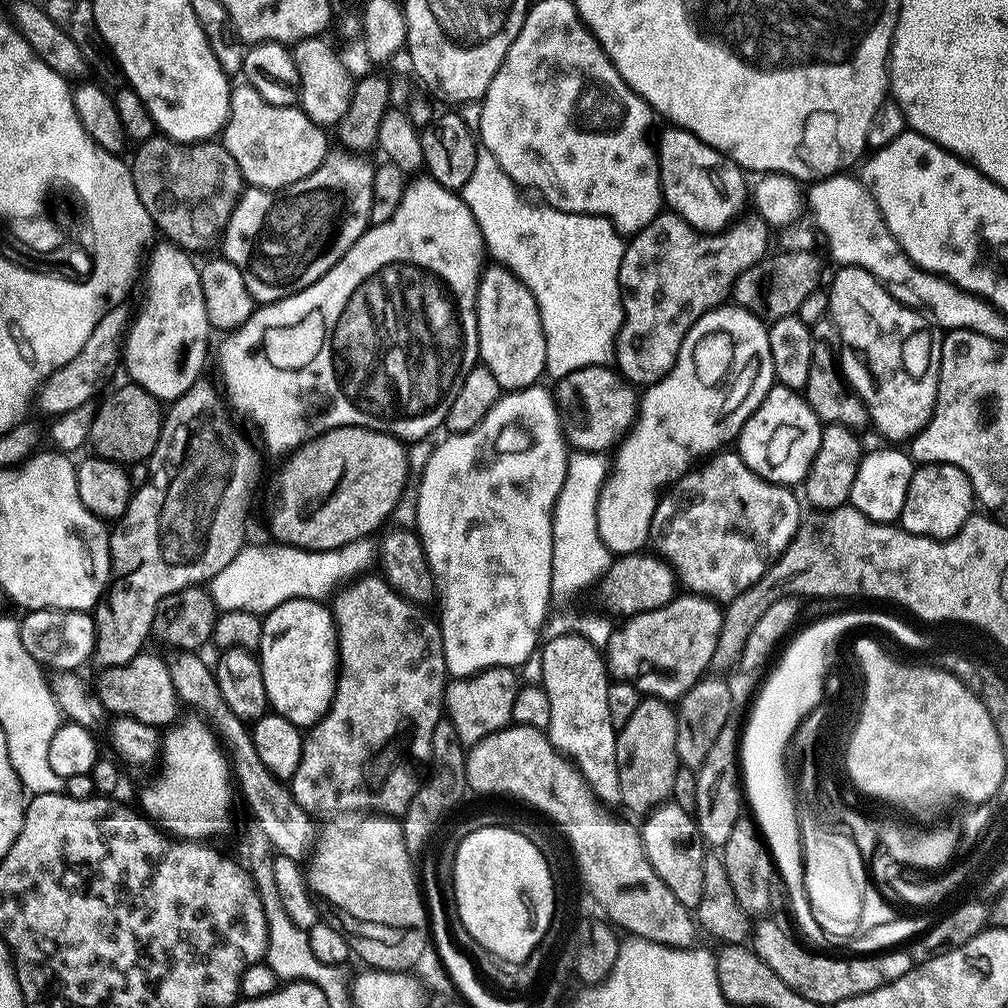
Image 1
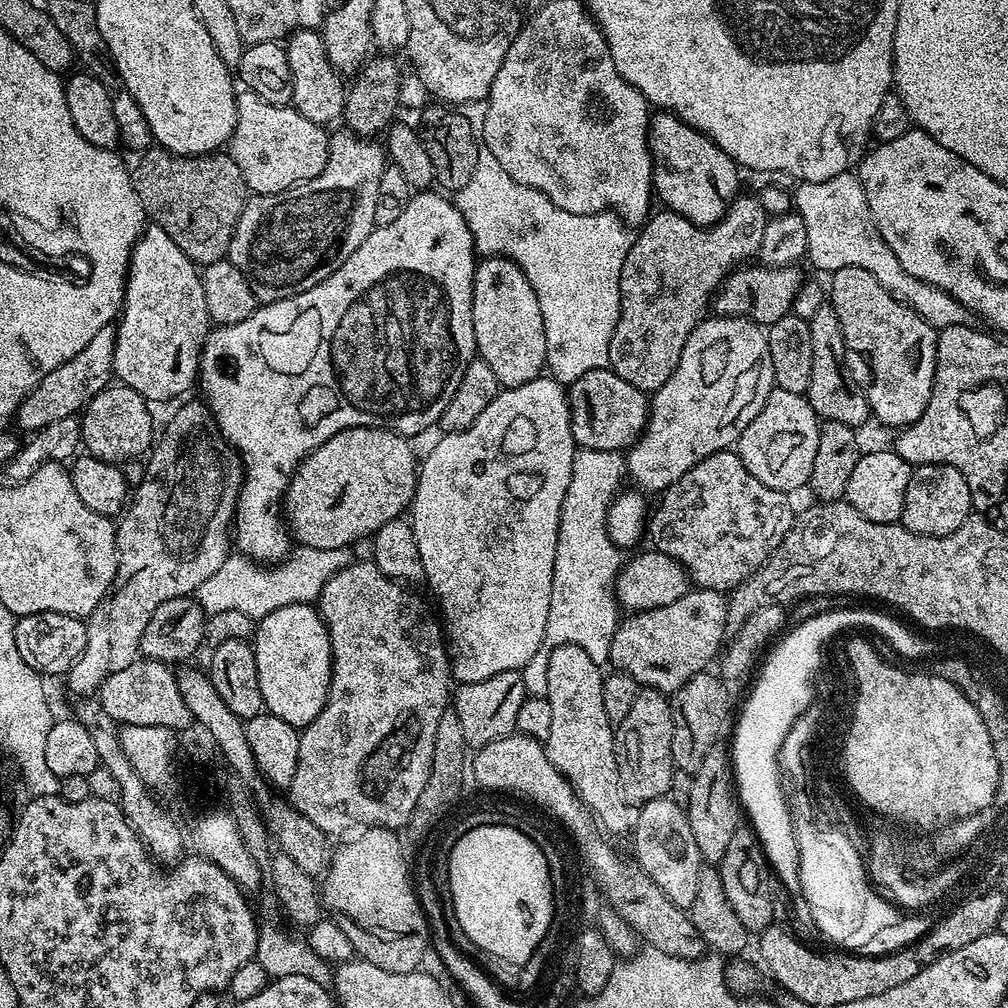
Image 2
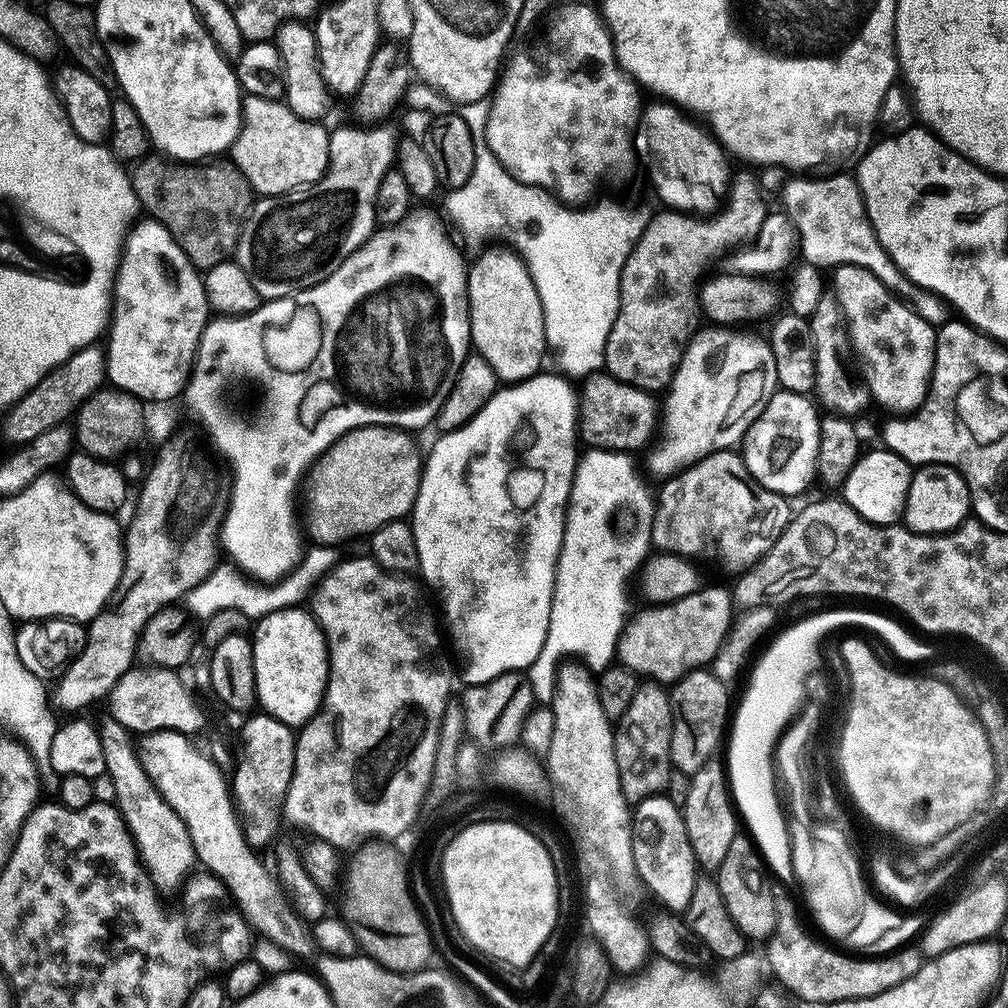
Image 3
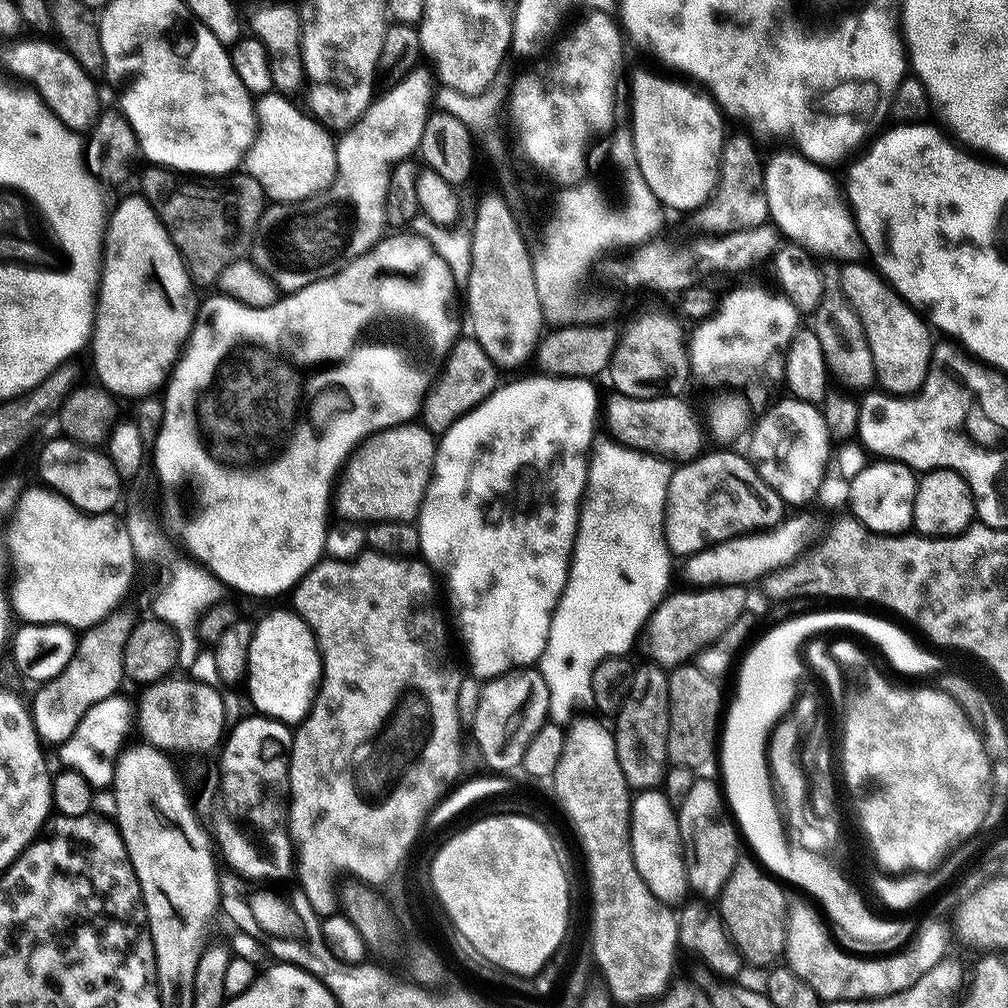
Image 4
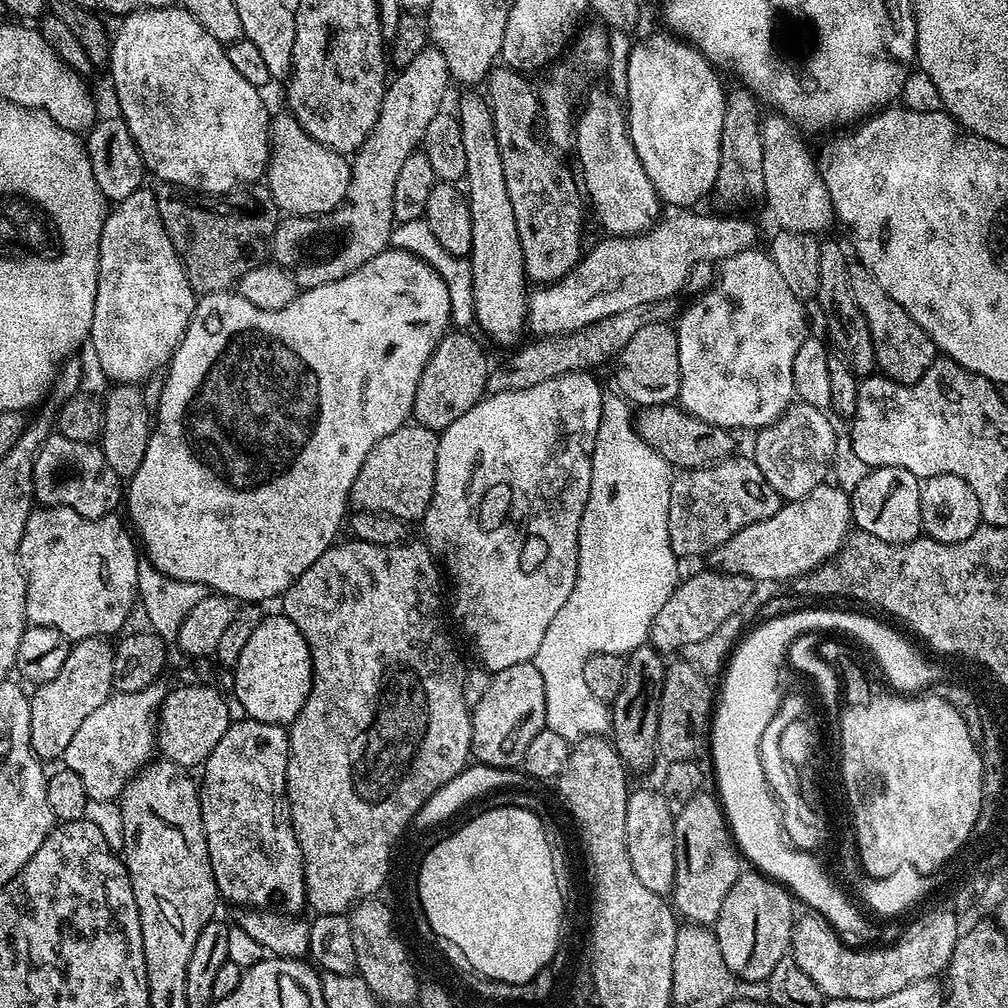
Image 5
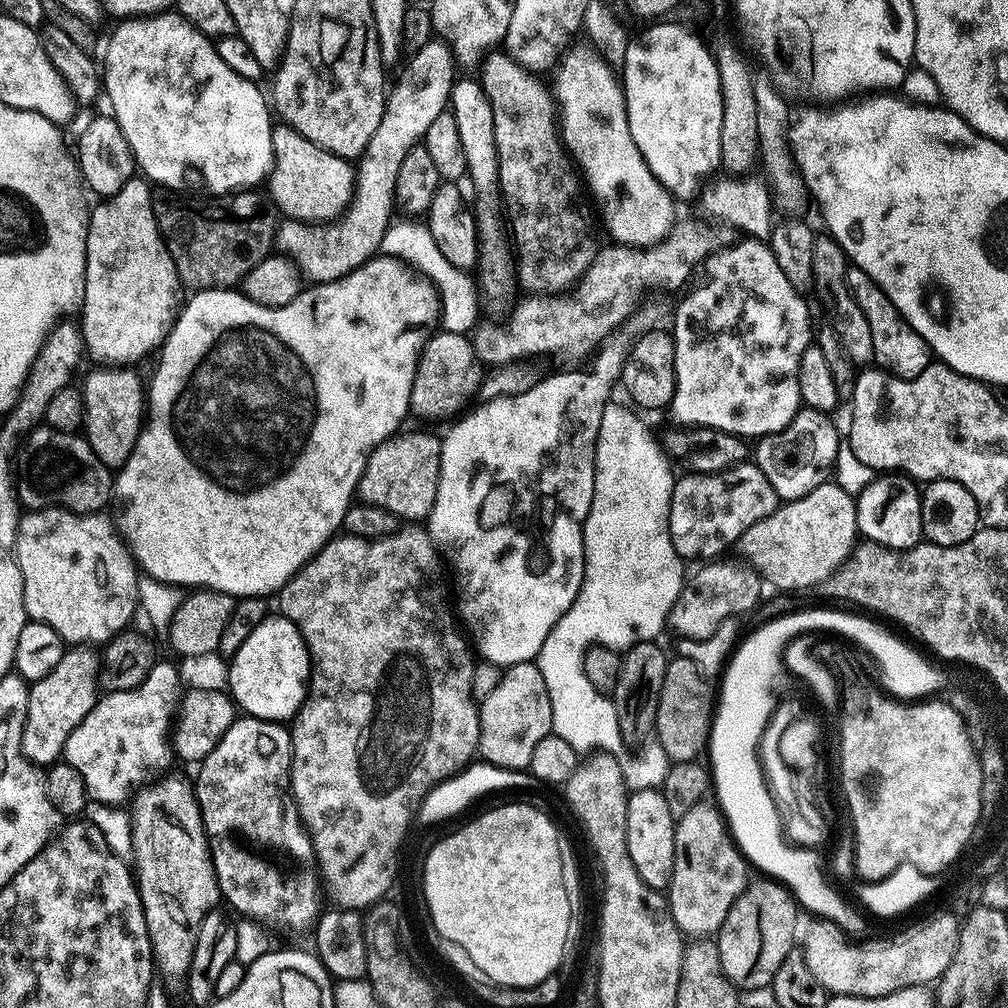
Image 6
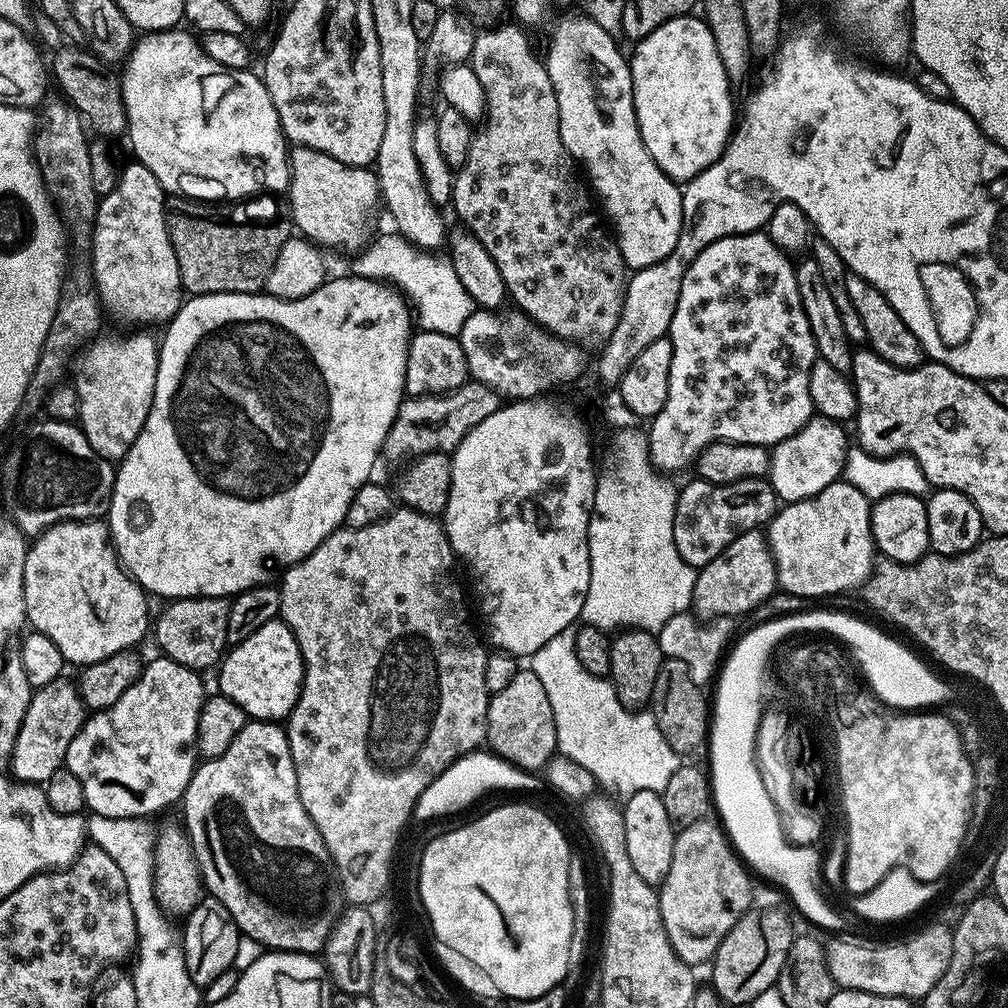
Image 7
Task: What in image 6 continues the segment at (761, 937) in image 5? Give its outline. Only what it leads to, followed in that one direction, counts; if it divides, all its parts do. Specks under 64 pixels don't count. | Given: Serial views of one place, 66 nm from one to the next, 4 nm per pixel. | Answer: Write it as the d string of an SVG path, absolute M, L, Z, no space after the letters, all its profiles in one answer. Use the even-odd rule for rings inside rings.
M771 878L759 879L749 879L748 887L730 906L714 940L724 977L733 988L744 992L771 985L778 966L782 966L789 952L793 951L792 939L798 936L798 905L792 893Z

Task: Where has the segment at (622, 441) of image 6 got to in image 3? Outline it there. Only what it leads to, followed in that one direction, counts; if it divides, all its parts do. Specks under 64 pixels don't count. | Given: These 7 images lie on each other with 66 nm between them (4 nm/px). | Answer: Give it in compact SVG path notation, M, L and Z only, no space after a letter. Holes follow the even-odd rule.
M589 447L586 452L577 459L572 493L568 499L568 518L556 567L546 642L526 672L535 699L540 702L553 695L553 684L563 656L575 658L596 674L613 663L620 647L620 635L630 619L628 583L639 568L641 571L654 548L654 492L636 473L636 464L632 461L635 459L626 452L598 447ZM616 512L620 512L621 522L628 524L628 528L621 532L616 532Z

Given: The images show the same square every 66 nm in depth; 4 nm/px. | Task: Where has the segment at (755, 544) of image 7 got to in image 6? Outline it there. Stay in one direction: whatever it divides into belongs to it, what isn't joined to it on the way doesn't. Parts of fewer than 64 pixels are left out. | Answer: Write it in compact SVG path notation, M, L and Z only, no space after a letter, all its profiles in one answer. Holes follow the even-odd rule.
M716 558L699 565L696 573L687 577L678 602L670 610L667 627L677 632L677 637L685 640L705 640L722 626L722 622L731 616L739 617L740 612L751 613L761 603L760 584L762 577L755 568L747 563L735 564L728 558Z

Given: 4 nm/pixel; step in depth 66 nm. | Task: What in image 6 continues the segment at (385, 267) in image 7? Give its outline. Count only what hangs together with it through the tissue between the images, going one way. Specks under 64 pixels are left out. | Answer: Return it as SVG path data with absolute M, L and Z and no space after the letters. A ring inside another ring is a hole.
M418 220L405 221L389 225L380 243L380 252L385 256L402 260L436 287L441 300L440 324L445 331L464 335L471 333L477 327L478 320L475 318L480 310L480 304L482 305L475 279L472 280L465 269L456 268L447 261L425 223Z

